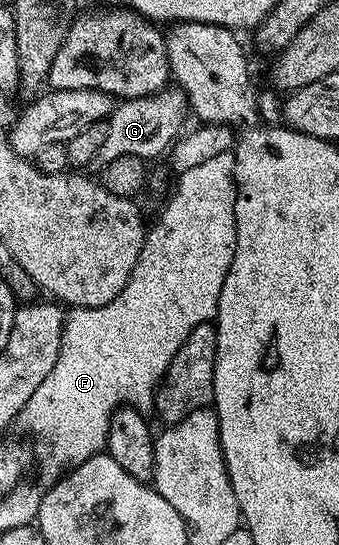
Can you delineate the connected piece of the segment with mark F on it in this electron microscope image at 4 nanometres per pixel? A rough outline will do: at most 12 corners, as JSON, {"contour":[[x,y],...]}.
{"contour":[[233,152],[181,173],[124,291],[67,316],[18,412],[43,486],[153,410],[218,316]]}

